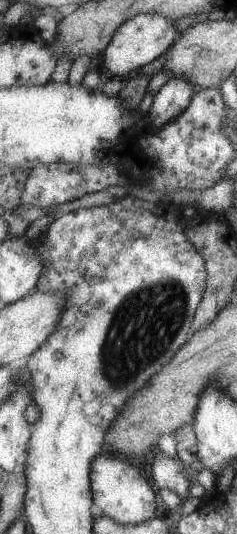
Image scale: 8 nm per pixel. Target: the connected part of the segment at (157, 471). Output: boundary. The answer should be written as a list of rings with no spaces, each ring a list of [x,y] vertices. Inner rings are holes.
[[[159,450],[157,456],[155,456],[155,462],[153,462],[151,475],[155,485],[157,485],[157,489],[165,490],[167,488],[173,490],[173,492],[177,492],[177,495],[186,499],[189,497],[189,490],[192,484],[187,480],[185,470],[188,470],[188,468],[179,457],[171,458],[163,450]]]

